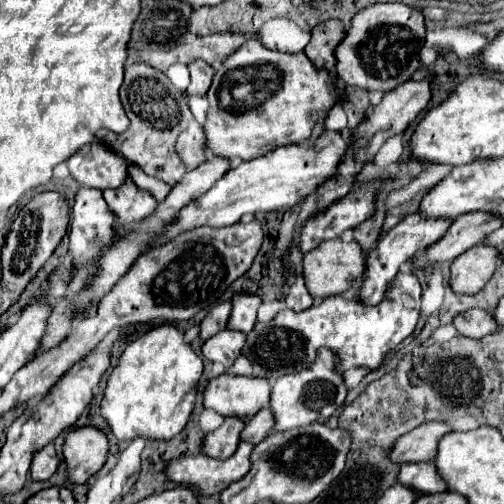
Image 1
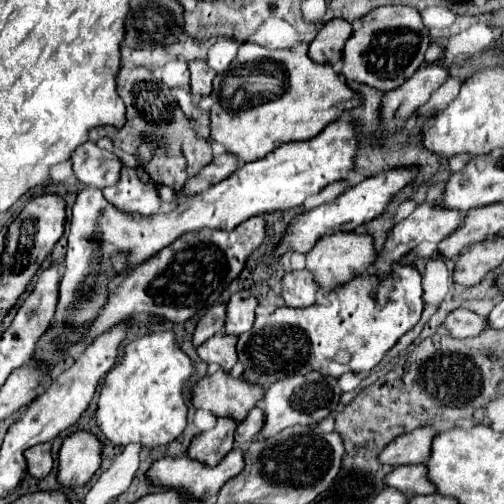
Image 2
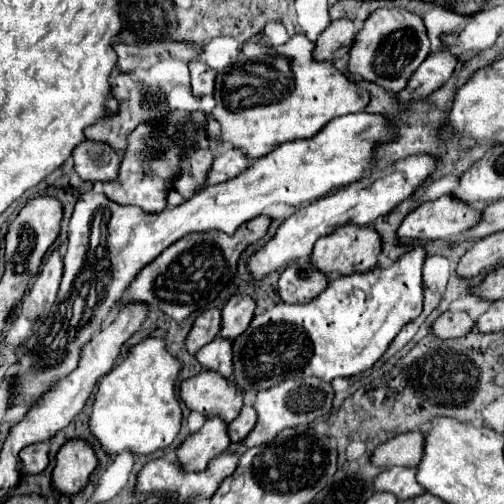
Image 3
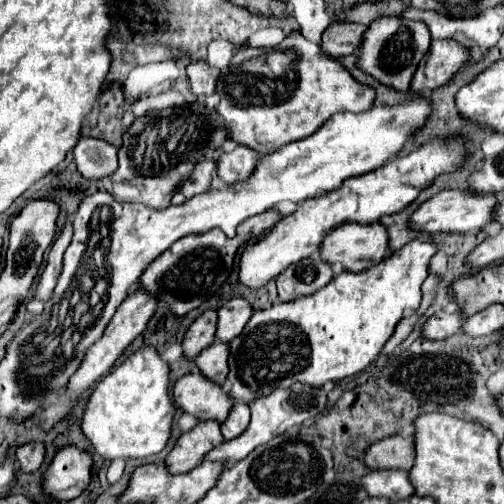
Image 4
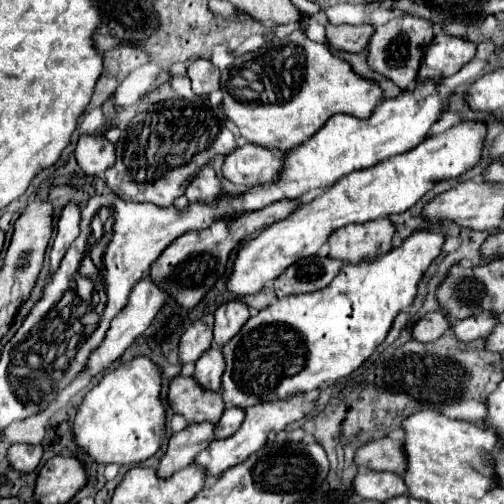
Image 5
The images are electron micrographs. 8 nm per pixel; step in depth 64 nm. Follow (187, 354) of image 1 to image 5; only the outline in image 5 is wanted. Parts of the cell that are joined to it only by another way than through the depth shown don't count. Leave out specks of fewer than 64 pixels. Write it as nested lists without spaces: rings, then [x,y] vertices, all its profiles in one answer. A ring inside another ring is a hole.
[[[136,356],[108,372],[86,394],[76,414],[74,436],[78,446],[100,464],[136,464],[154,456],[162,446],[160,434],[166,430],[166,406],[160,390],[162,370],[148,356]]]

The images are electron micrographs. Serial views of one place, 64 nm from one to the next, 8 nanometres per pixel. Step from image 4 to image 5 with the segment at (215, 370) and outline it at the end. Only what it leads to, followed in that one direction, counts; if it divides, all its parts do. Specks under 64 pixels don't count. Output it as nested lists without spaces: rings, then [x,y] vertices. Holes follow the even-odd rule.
[[[210,348],[208,352],[204,352],[204,356],[200,356],[200,360],[196,360],[196,372],[194,378],[210,390],[220,390],[220,380],[224,374],[224,356],[220,348]]]

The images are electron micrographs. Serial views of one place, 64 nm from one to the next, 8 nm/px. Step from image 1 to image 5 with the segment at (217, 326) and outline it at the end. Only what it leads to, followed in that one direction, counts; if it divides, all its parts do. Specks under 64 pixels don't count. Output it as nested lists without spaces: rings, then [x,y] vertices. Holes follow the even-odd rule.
[[[204,314],[182,334],[182,340],[180,340],[180,362],[182,364],[198,360],[212,346],[212,324],[214,324],[214,316]]]

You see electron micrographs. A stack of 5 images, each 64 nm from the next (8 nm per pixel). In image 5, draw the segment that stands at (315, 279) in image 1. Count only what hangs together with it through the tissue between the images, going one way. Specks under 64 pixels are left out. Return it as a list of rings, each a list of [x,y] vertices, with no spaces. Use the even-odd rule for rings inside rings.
[[[388,218],[372,220],[368,224],[348,224],[328,238],[330,256],[346,264],[360,264],[386,254],[392,248],[394,226]]]

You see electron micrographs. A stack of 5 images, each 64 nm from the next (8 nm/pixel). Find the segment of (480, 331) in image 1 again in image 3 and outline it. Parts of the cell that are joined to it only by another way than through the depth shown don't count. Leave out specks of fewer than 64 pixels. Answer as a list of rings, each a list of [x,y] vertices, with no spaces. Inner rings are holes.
[[[444,312],[432,326],[434,334],[442,340],[460,338],[474,330],[476,320],[468,316],[468,312]]]

